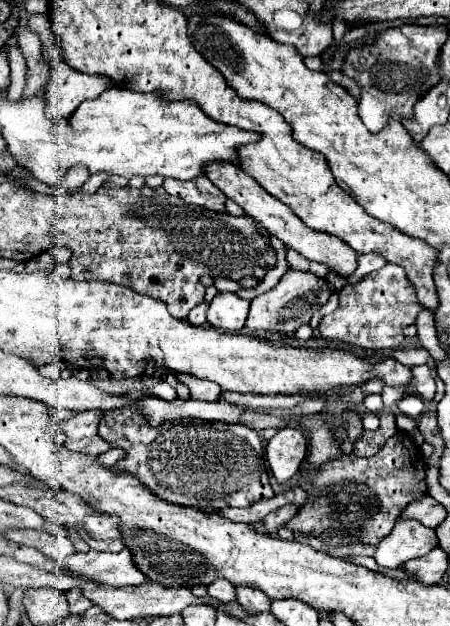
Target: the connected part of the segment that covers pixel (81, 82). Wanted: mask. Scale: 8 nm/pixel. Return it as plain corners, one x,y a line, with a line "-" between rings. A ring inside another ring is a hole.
59,54
53,56
53,72
51,82
47,88
47,116
55,124
67,124
69,116
77,110
77,106
87,98
97,98
103,90
109,86
109,78
101,76
89,76
79,74
77,70
71,70

